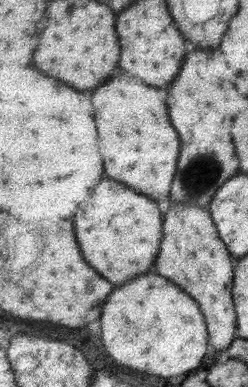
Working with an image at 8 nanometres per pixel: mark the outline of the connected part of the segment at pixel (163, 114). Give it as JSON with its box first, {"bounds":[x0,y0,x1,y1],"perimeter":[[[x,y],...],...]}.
{"bounds":[93,69,181,199],"perimeter":[[[119,69],[105,85],[93,91],[93,99],[95,107],[99,107],[99,147],[103,151],[107,175],[153,199],[169,197],[171,183],[177,175],[181,139],[169,117],[167,91],[149,87],[141,79],[127,77],[127,73]]]}

